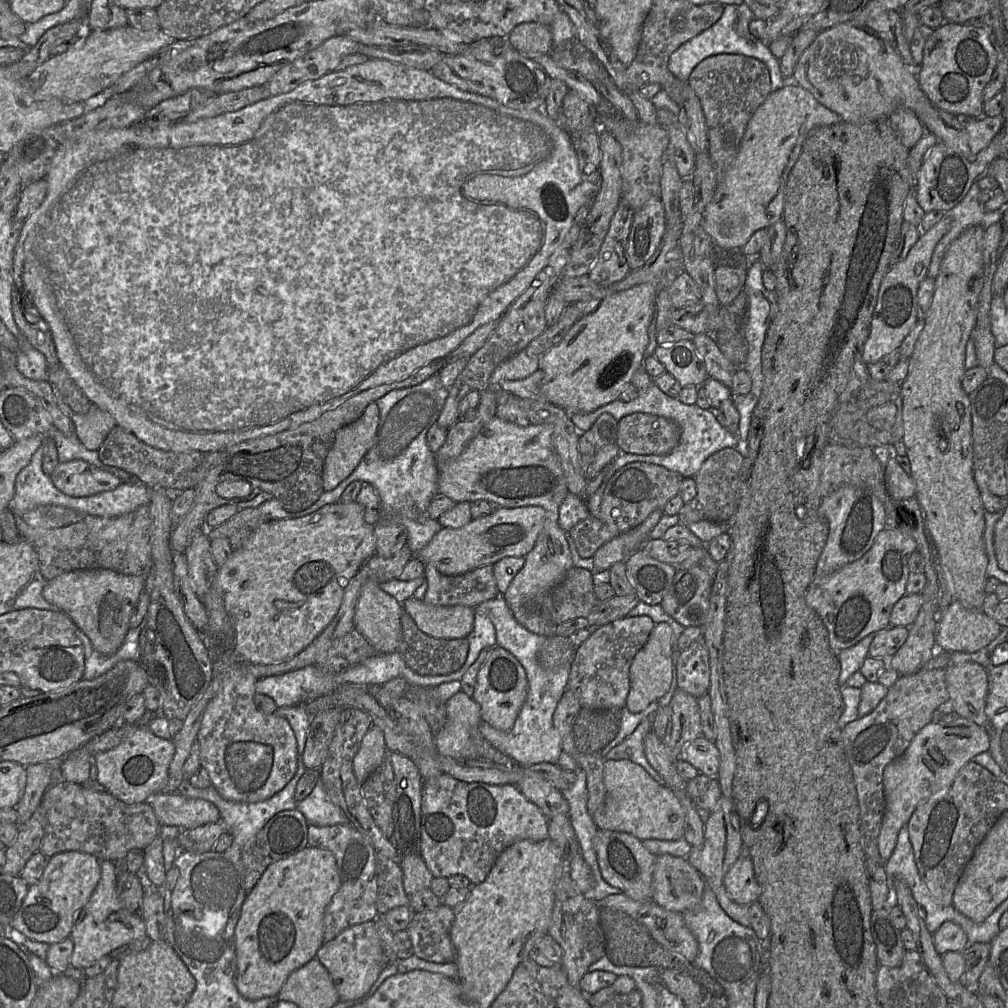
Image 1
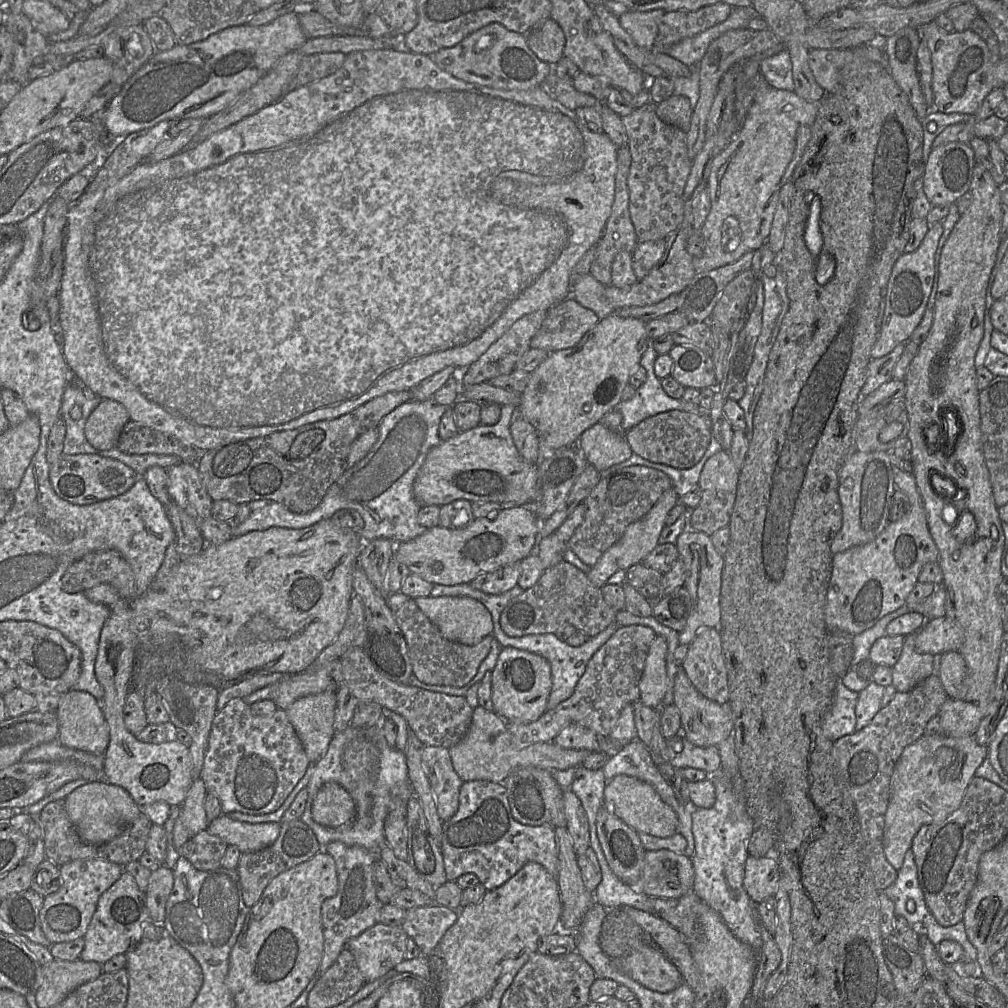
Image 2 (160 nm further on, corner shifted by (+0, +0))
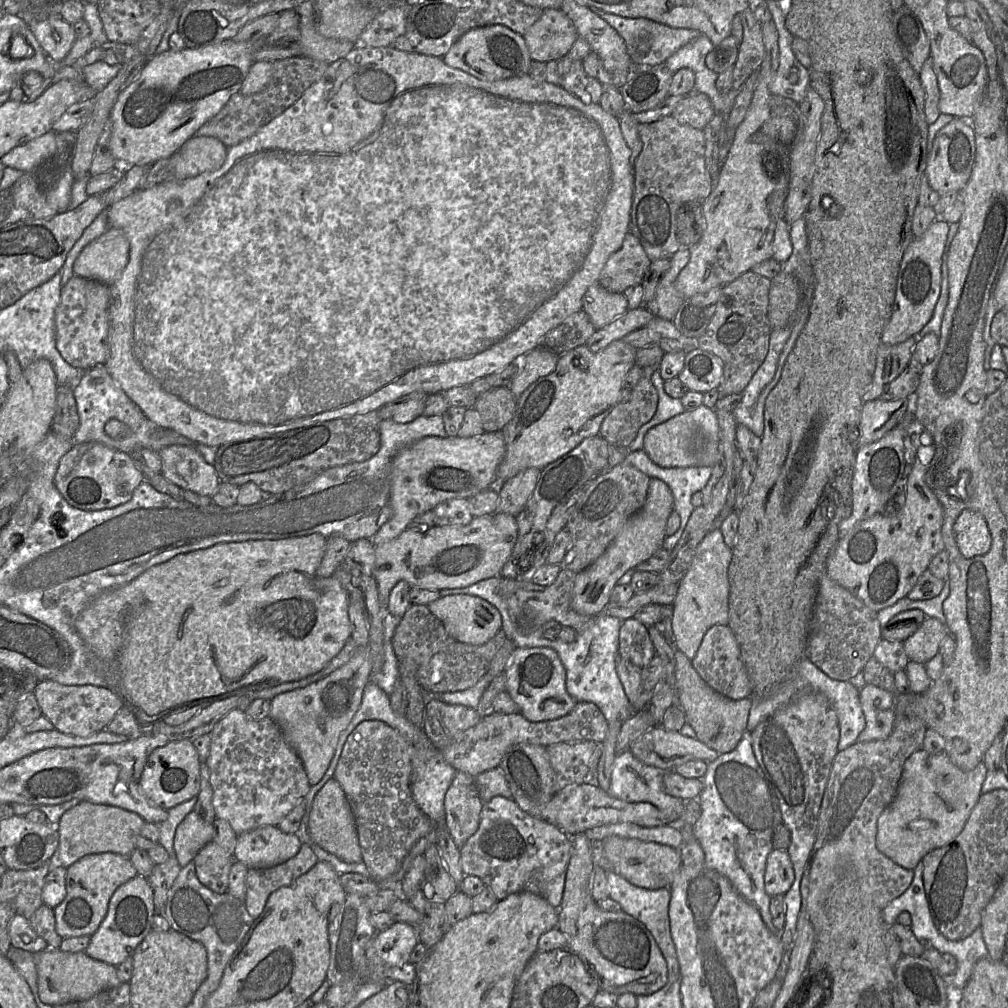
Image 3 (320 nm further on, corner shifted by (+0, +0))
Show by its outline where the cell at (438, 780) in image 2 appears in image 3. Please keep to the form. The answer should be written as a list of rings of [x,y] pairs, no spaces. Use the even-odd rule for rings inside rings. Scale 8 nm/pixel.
[[[456,772],[444,799],[445,822],[457,848],[477,831],[483,807],[475,778]]]

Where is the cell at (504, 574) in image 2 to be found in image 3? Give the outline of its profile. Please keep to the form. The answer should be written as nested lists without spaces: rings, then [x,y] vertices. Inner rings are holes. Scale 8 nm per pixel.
[[[599,434],[582,440],[574,449],[549,463],[540,470],[536,486],[523,509],[516,516],[518,536],[506,563],[498,576],[507,579],[519,578],[530,566],[536,540],[544,530],[553,510],[566,502],[574,493],[609,465],[609,443]]]

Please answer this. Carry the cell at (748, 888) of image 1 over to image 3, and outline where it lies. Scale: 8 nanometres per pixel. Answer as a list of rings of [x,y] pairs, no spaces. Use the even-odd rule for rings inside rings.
[[[772,850],[766,863],[764,884],[766,893],[773,897],[784,895],[792,886],[795,873],[786,850]]]

